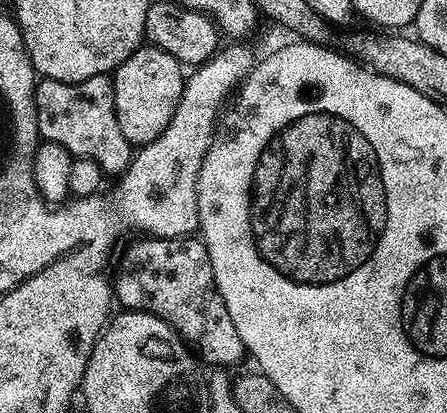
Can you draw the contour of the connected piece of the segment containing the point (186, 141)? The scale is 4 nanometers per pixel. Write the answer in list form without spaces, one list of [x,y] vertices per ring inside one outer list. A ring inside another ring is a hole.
[[[230,44],[234,46],[230,46],[227,48],[219,49],[218,53],[214,55],[214,57],[208,59],[206,62],[202,63],[201,66],[197,67],[193,71],[194,75],[189,75],[186,78],[186,87],[184,88],[184,92],[180,96],[180,104],[176,108],[176,112],[172,116],[172,120],[168,124],[168,128],[164,128],[164,132],[160,132],[160,136],[156,136],[156,140],[152,140],[144,147],[141,147],[131,157],[130,167],[126,169],[125,174],[121,175],[121,178],[117,181],[119,182],[118,188],[114,192],[114,218],[119,222],[122,226],[130,226],[134,225],[136,229],[142,230],[143,235],[153,236],[156,238],[188,238],[191,237],[198,230],[198,177],[200,176],[200,168],[204,164],[204,160],[206,159],[206,154],[209,152],[210,147],[212,145],[212,139],[215,137],[214,134],[214,121],[218,118],[218,109],[221,108],[222,105],[227,102],[228,99],[239,89],[240,83],[245,79],[246,75],[250,73],[252,67],[255,65],[256,58],[253,58],[250,55],[250,50],[246,46],[246,44]]]

